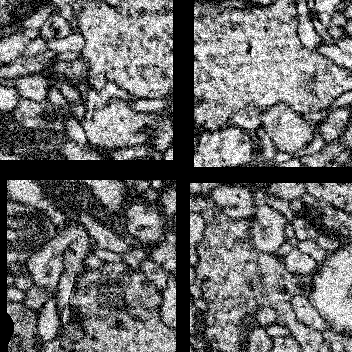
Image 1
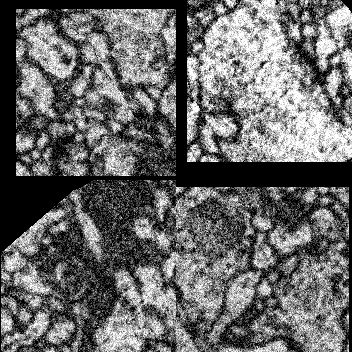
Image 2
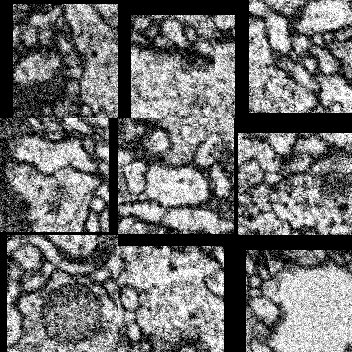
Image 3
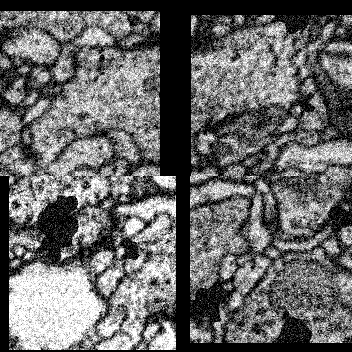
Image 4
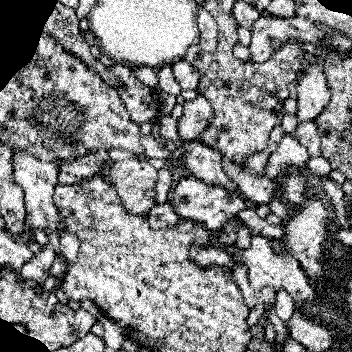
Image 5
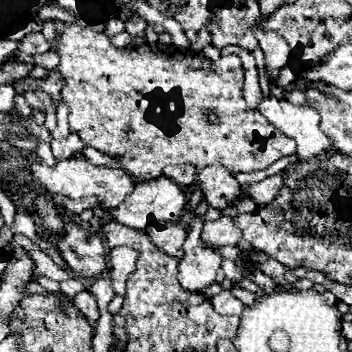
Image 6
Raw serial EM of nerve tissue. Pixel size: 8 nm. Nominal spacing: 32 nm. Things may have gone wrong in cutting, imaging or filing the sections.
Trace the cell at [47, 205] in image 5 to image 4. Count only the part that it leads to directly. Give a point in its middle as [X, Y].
[0, 130]

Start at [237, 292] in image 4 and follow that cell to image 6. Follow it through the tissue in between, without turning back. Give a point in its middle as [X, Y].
[86, 301]

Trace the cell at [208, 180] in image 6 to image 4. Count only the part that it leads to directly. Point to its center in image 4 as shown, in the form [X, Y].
[92, 152]

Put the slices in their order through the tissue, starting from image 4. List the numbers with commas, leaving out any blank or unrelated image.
4, 3, 2, 5, 1, 6

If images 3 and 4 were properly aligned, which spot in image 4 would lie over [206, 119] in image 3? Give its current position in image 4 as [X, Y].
[132, 117]

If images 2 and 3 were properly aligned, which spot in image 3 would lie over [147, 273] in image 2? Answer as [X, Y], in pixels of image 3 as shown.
[31, 154]

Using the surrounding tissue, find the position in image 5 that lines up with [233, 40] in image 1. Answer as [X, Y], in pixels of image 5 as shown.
[137, 289]

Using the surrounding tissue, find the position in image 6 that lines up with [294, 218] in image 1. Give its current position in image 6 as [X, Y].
[227, 260]

